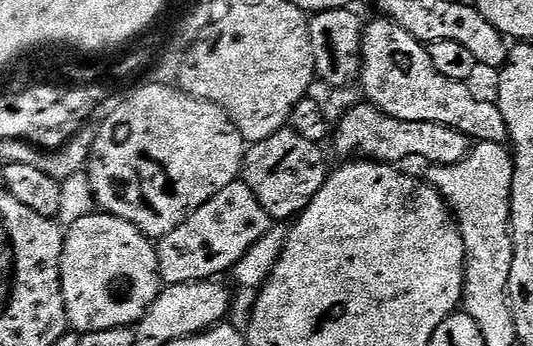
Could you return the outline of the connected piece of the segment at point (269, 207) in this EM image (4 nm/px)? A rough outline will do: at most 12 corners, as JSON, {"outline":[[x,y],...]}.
{"outline":[[289,128],[253,143],[241,181],[271,219],[326,183],[323,147]]}

